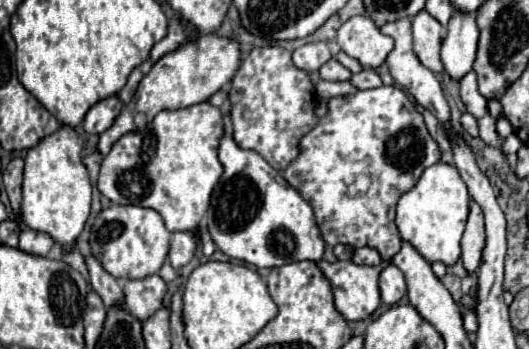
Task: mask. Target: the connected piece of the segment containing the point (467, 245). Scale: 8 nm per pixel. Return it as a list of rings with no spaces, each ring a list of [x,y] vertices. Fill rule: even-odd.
[[[474,201],[470,203],[470,217],[462,237],[462,261],[468,275],[474,275],[482,265],[482,249],[486,243],[486,229],[484,229],[484,215],[480,205]]]

